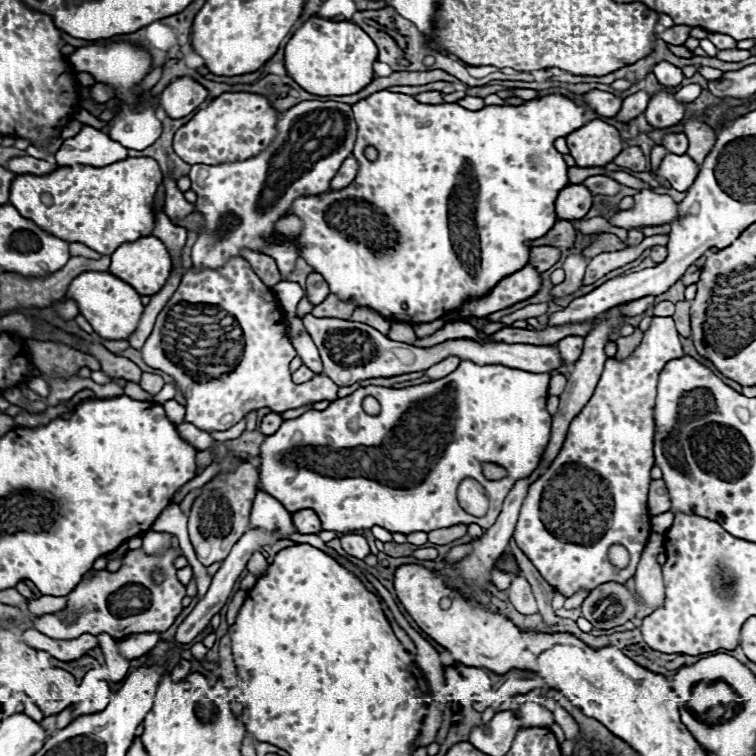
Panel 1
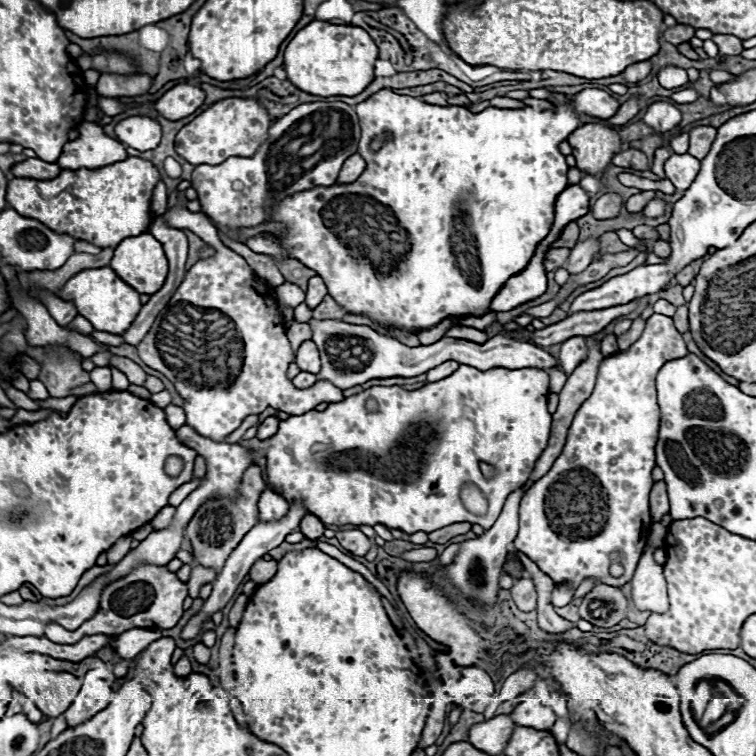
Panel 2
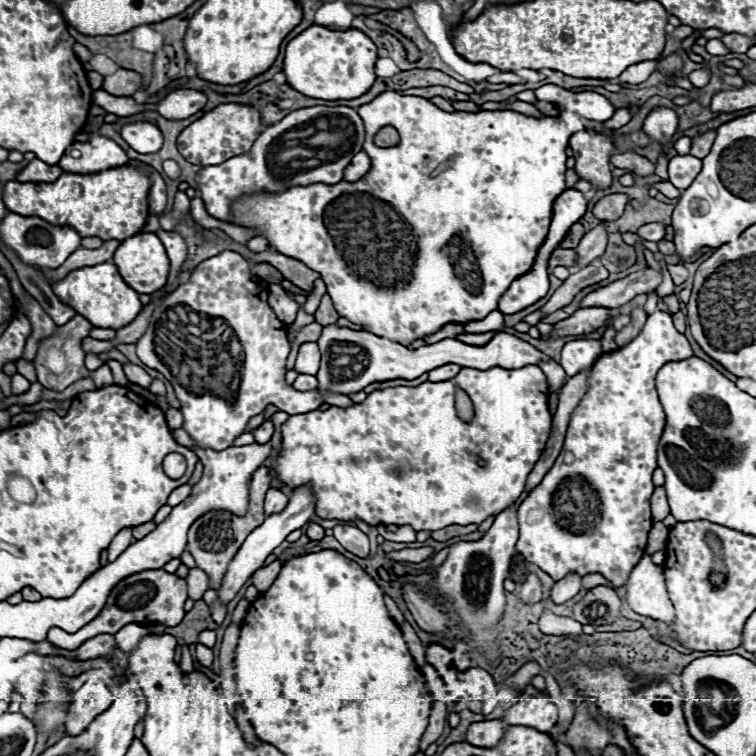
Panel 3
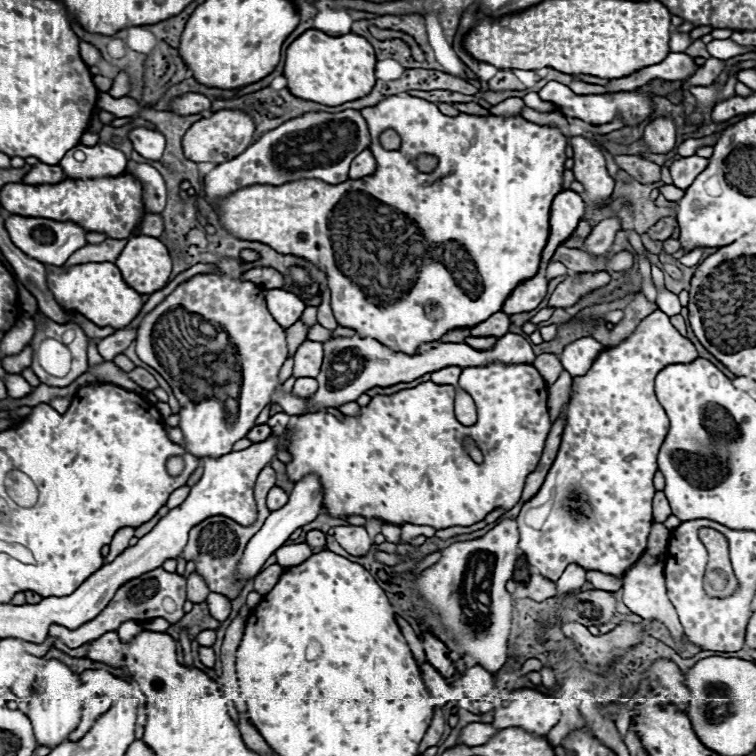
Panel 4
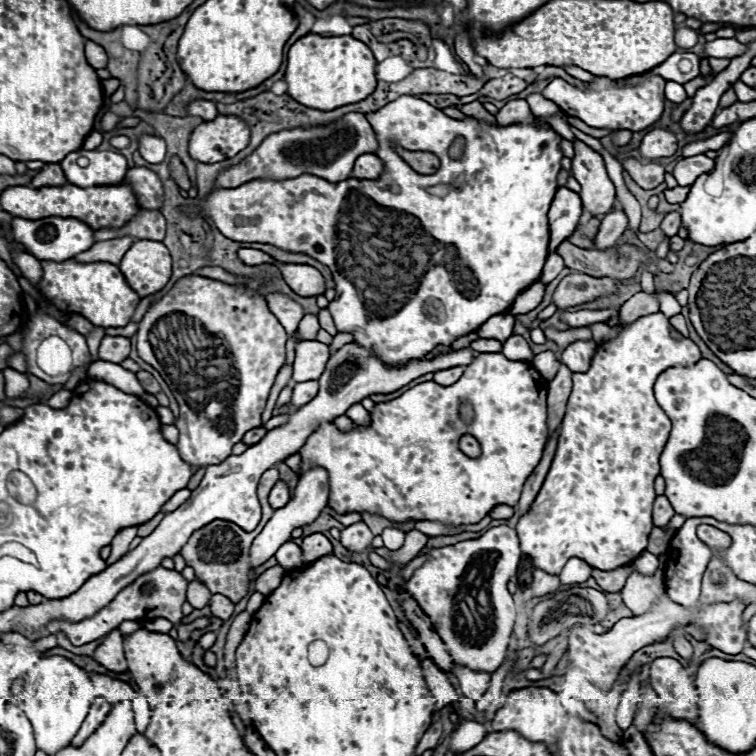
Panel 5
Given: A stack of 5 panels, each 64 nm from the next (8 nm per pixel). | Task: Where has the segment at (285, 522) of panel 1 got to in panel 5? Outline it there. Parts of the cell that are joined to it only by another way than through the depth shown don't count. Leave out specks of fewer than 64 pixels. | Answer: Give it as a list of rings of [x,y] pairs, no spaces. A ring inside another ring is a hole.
[[[278,480],[276,482],[276,486],[272,488],[272,492],[270,492],[270,506],[272,508],[282,508],[282,506],[286,506],[288,502],[290,502],[290,490],[288,490],[288,484],[286,482],[282,482],[282,480]]]

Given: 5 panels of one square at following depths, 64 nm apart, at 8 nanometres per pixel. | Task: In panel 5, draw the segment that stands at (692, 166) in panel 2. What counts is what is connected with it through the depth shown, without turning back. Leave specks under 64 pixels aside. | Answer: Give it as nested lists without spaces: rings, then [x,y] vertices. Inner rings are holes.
[[[704,154],[684,158],[676,164],[674,168],[674,178],[678,180],[680,186],[690,186],[698,174],[706,174],[706,170],[714,168],[714,158],[708,158]]]

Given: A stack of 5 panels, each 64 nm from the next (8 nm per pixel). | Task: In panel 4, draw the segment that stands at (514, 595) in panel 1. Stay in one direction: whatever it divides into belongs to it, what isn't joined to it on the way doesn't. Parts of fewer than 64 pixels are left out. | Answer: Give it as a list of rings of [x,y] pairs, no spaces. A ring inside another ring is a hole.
[[[532,574],[530,582],[526,586],[526,592],[528,592],[528,598],[532,598],[536,602],[542,602],[542,600],[552,598],[556,594],[556,582],[548,580],[542,574]]]

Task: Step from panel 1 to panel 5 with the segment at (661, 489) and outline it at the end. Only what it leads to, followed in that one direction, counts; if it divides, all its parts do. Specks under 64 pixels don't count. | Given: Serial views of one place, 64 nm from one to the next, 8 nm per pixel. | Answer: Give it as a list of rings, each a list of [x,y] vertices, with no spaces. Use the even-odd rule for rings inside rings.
[[[658,496],[656,502],[654,502],[654,526],[664,528],[674,514],[676,514],[676,512],[674,512],[674,508],[670,506],[668,498],[666,498],[666,496]]]

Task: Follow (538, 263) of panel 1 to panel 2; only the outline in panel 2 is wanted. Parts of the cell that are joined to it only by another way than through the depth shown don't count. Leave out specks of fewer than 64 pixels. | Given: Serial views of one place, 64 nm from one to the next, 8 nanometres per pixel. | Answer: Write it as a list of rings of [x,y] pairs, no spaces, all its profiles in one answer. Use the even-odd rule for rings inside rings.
[[[550,248],[544,258],[544,268],[550,272],[550,270],[564,266],[568,256],[570,256],[570,248]]]

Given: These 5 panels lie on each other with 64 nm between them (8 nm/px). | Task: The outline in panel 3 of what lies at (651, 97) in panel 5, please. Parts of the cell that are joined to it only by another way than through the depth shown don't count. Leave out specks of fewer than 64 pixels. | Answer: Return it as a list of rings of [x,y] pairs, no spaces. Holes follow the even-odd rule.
[[[546,84],[538,90],[534,90],[534,94],[536,94],[538,100],[552,102],[552,104],[560,106],[562,110],[570,110],[570,112],[578,114],[580,118],[596,120],[596,122],[610,120],[614,110],[616,110],[616,106],[598,92],[578,92],[578,94],[574,94],[574,92],[570,92],[562,86]]]

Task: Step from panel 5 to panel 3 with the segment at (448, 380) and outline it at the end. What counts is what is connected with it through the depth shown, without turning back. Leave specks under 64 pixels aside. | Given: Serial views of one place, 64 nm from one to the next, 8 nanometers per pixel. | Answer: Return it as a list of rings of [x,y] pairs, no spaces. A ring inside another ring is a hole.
[[[446,364],[446,366],[440,366],[440,368],[434,368],[430,370],[430,382],[446,382],[450,378],[454,378],[454,374],[458,374],[460,366],[458,364]]]

